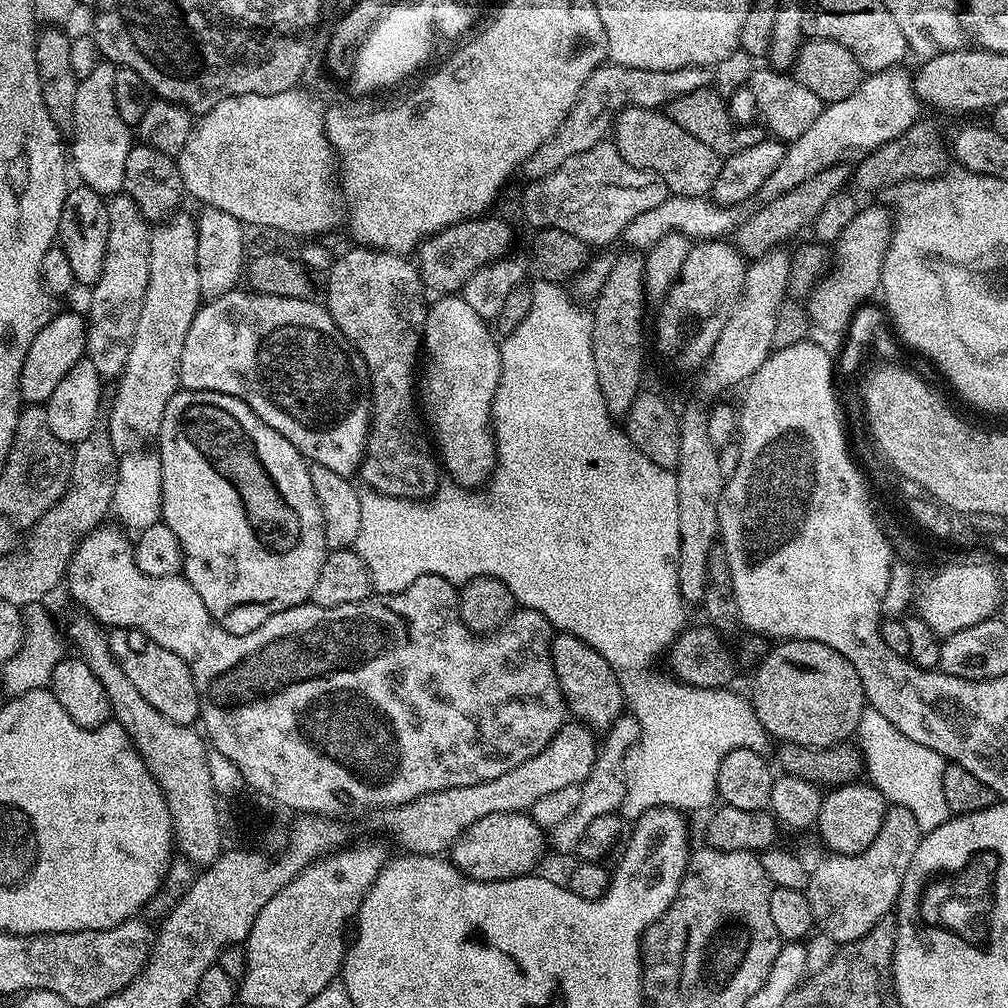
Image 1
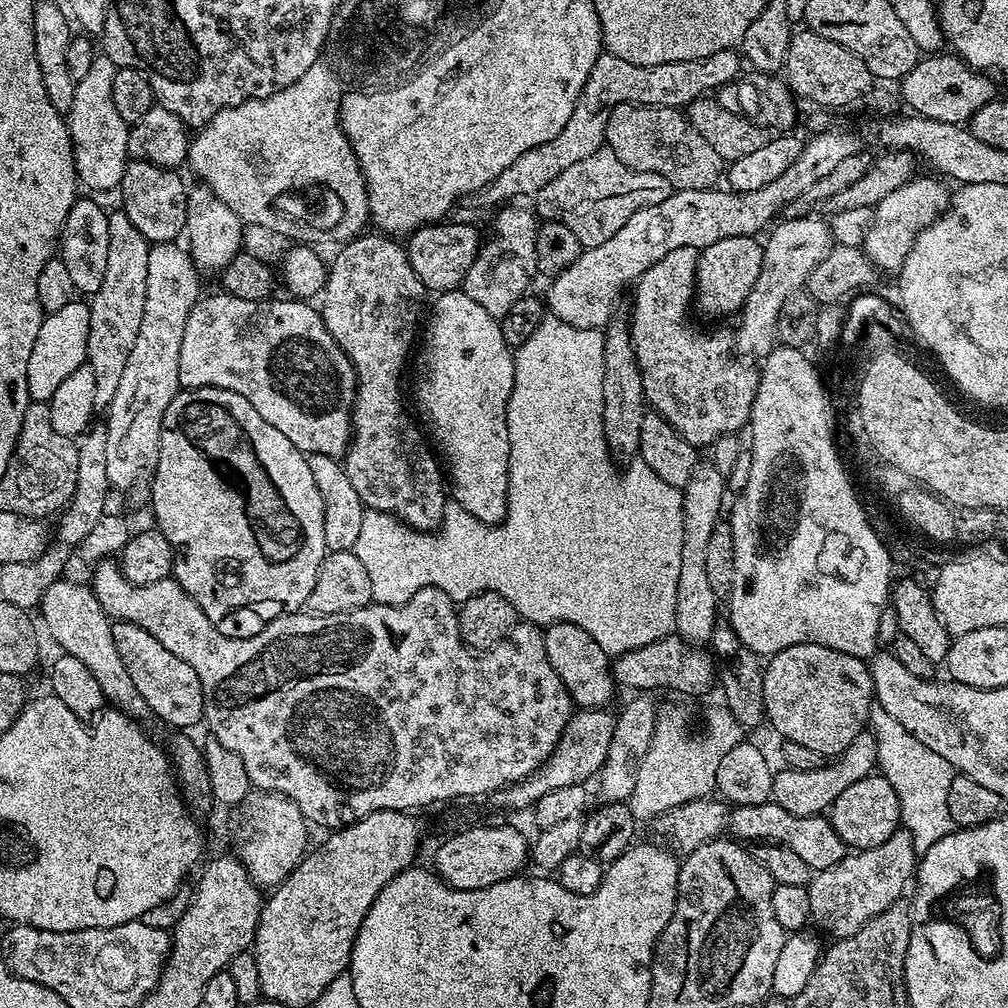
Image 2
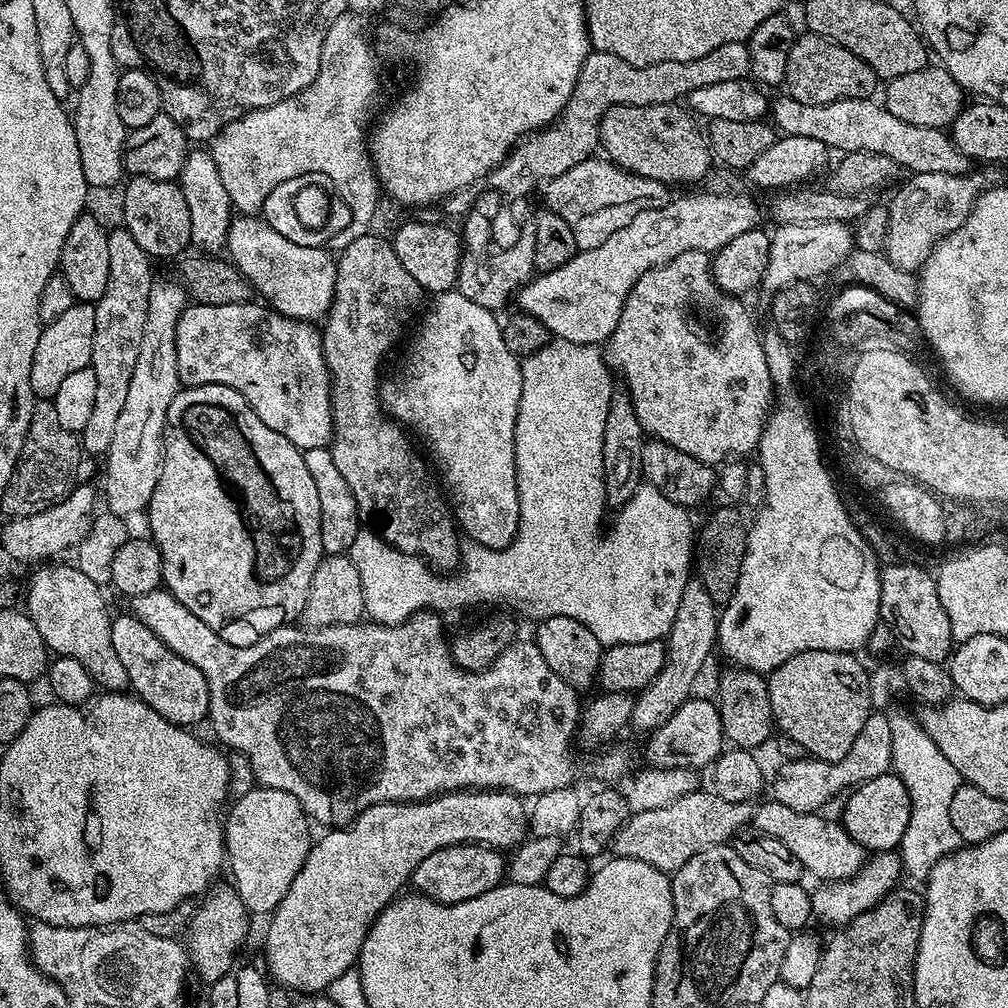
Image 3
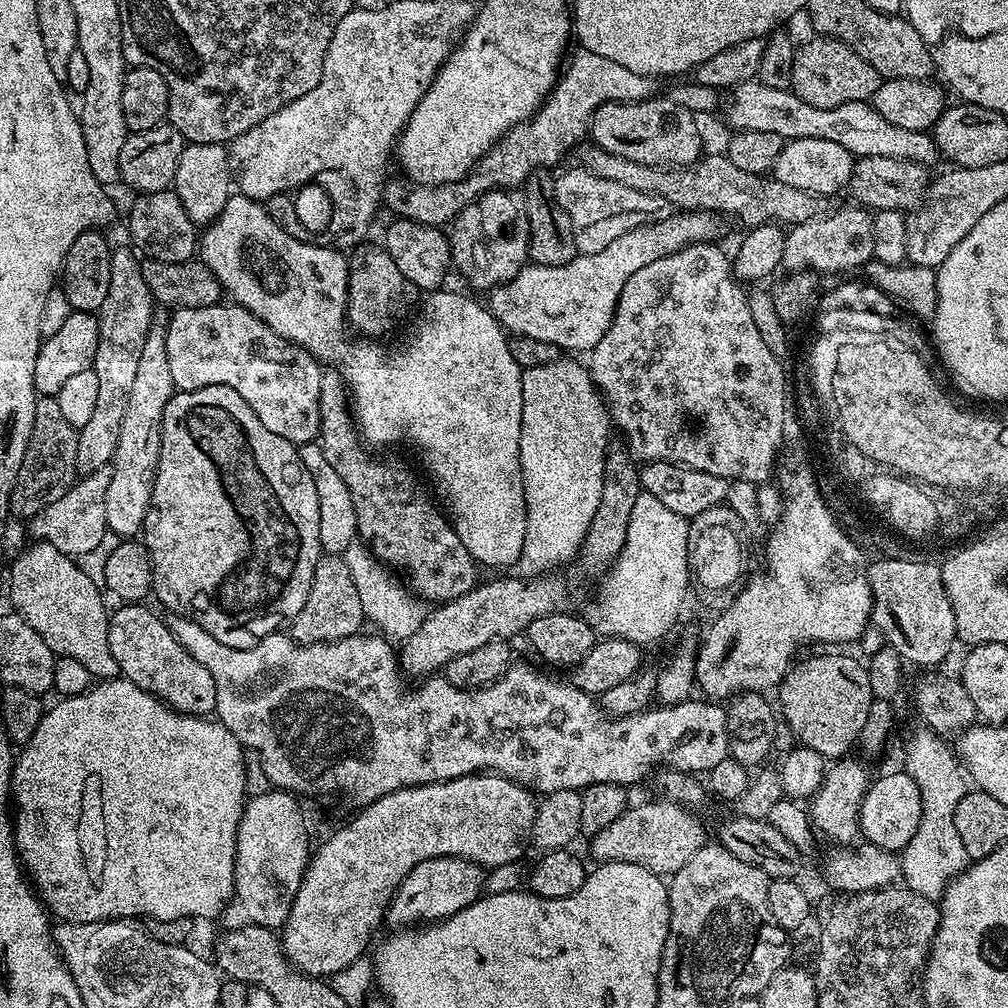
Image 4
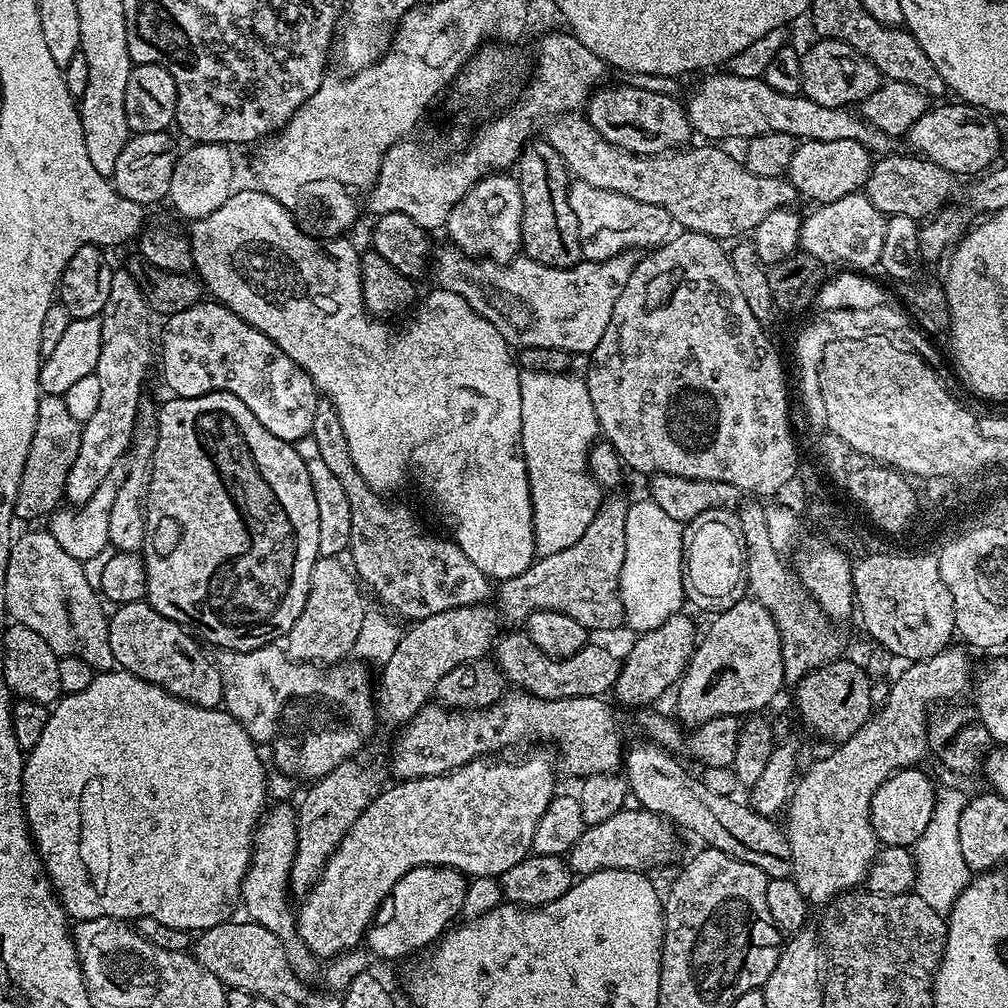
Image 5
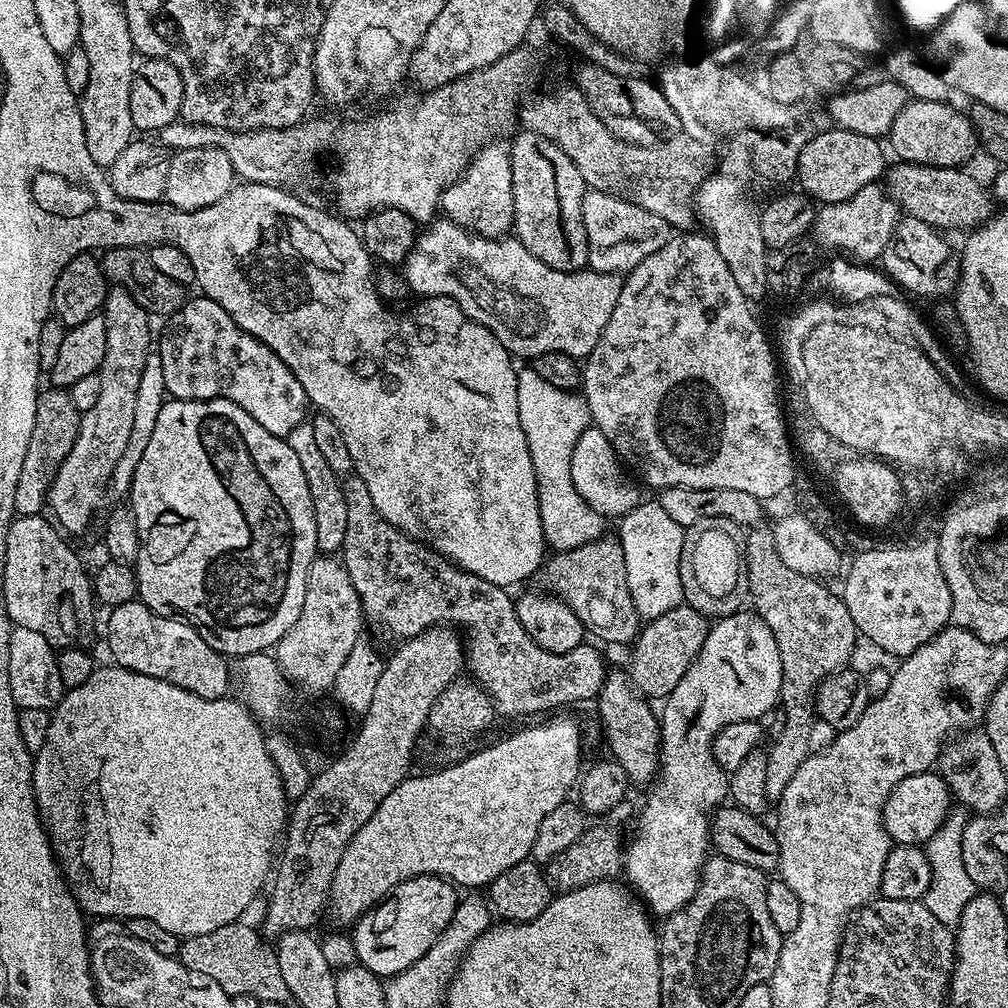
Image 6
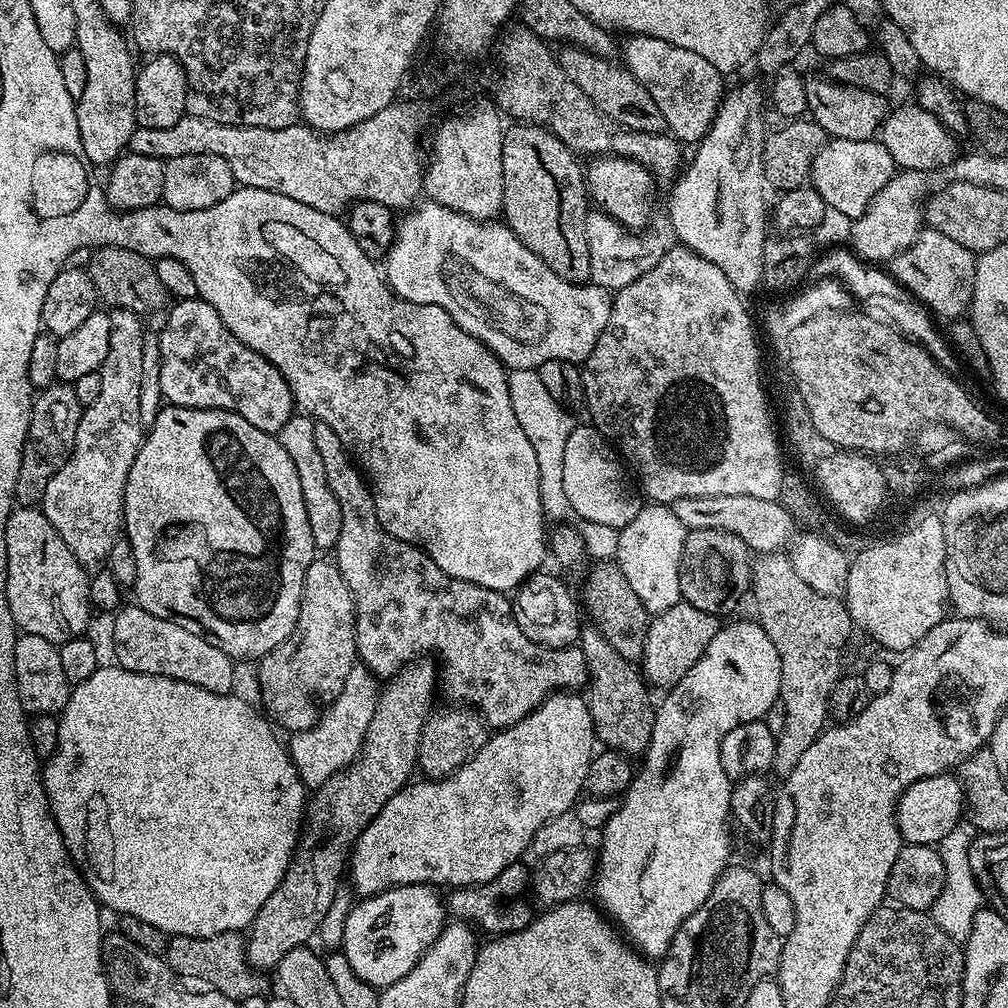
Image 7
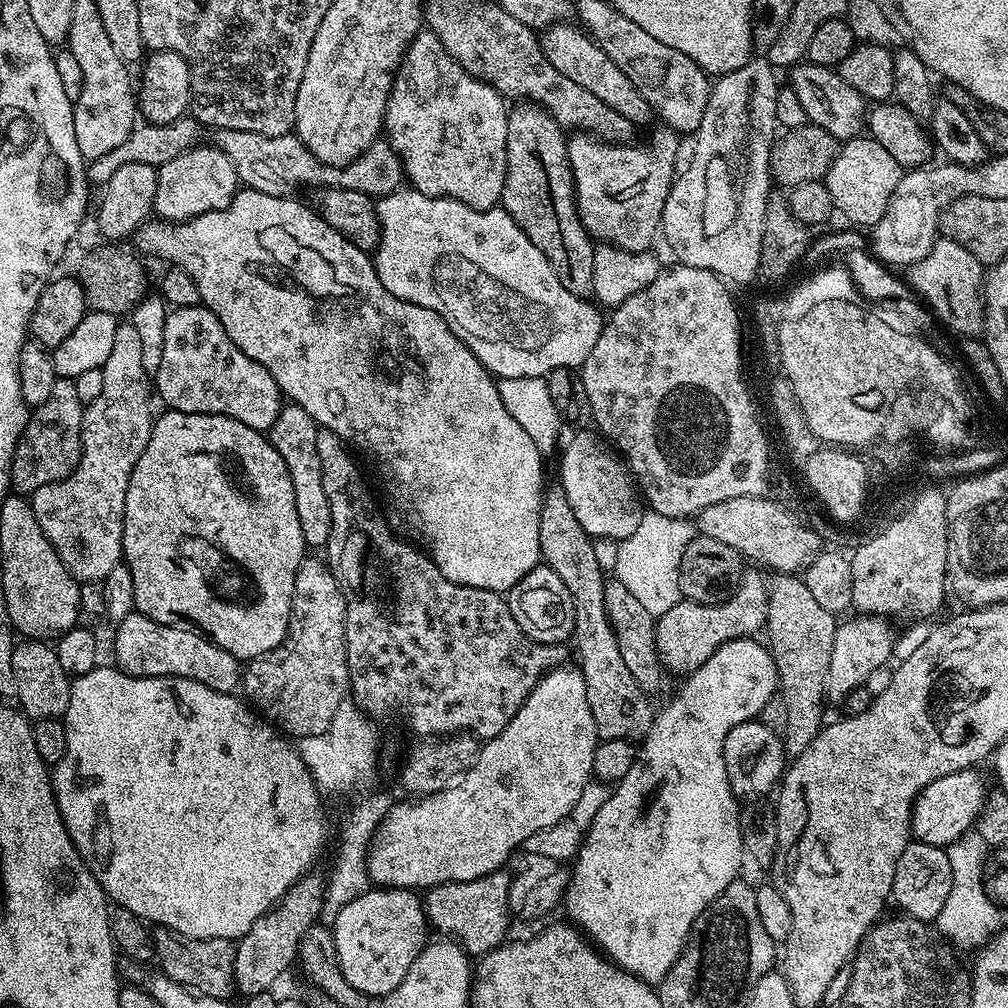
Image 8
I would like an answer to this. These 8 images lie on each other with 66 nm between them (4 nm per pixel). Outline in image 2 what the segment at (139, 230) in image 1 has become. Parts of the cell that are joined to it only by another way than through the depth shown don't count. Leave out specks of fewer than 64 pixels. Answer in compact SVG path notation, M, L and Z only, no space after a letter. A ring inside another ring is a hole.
M122 210L108 212L110 247L106 253L106 278L91 297L90 338L86 363L94 370L94 406L107 410L126 371L126 362L134 350L134 341L142 326L142 310L146 310L146 262L150 262L149 242L126 218Z

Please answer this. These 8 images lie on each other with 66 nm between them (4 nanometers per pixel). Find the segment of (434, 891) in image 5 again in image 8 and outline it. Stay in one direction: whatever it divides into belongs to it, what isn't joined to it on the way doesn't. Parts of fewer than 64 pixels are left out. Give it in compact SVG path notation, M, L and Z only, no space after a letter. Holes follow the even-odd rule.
M376 886L366 894L346 902L346 906L338 910L338 918L330 925L330 931L340 969L342 974L346 974L346 982L350 982L350 986L354 986L354 990L361 992L366 998L389 996L398 986L398 982L406 978L406 970L414 966L414 958L422 954L424 945L430 940L428 914L424 910L421 897L407 888Z

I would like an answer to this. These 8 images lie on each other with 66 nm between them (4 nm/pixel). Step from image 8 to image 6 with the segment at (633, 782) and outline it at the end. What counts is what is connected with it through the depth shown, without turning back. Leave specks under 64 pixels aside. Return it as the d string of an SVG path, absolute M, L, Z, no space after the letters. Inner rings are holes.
M741 610L730 614L729 616L719 617L709 627L706 642L702 642L702 650L696 656L696 660L690 666L690 670L686 670L686 674L682 674L682 682L678 682L678 686L674 686L674 690L663 701L664 713L659 713L660 721L660 755L658 757L658 779L647 789L648 797L644 800L644 805L640 808L640 817L636 820L636 833L629 839L626 844L624 854L623 875L628 875L627 883L630 885L631 891L646 905L647 911L653 917L667 918L683 906L688 904L690 898L696 892L699 884L700 870L704 866L704 861L710 856L710 816L709 813L720 805L725 803L725 796L730 793L730 779L724 776L724 768L718 766L716 755L712 753L712 743L717 734L727 726L730 722L742 722L743 720L760 720L762 714L768 714L777 707L780 698L780 659L778 658L778 642L774 642L774 634L770 634L770 626L766 626L763 618L756 615L752 610Z

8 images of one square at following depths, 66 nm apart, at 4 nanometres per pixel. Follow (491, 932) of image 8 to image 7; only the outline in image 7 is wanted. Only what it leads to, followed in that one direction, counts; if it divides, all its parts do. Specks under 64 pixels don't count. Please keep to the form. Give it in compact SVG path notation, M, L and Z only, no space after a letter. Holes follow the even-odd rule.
M517 862L506 866L506 870L498 874L498 878L485 884L453 887L449 891L452 893L447 893L446 896L447 911L457 920L471 922L481 933L503 934L522 930L534 919L534 911L532 912L531 906L524 901L524 892L526 896L530 888L530 872L522 865L523 863Z

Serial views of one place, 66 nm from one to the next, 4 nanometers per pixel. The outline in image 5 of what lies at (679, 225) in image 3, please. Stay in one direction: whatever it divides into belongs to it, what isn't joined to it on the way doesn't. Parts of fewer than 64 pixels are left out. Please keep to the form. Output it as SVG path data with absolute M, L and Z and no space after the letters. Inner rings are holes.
M447 247L441 252L439 249L434 256L435 283L439 287L466 298L475 312L482 314L482 318L486 318L486 322L490 322L513 349L557 348L569 354L590 354L594 346L598 346L607 324L610 323L610 314L614 314L614 302L618 302L618 294L622 294L622 286L626 286L628 275L634 270L638 259L637 253L629 250L619 252L609 260L581 259L573 268L551 268L527 258L498 264L495 260L466 256L458 247Z

